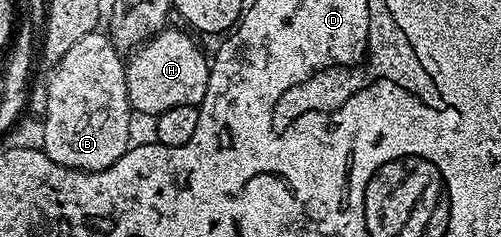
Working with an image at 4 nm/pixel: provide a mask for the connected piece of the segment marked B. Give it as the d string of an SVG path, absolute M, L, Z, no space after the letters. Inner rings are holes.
M102 32L86 34L86 38L70 46L48 80L48 101L44 104L42 150L51 161L80 172L110 168L133 143L134 116L128 103L126 64L111 39Z

